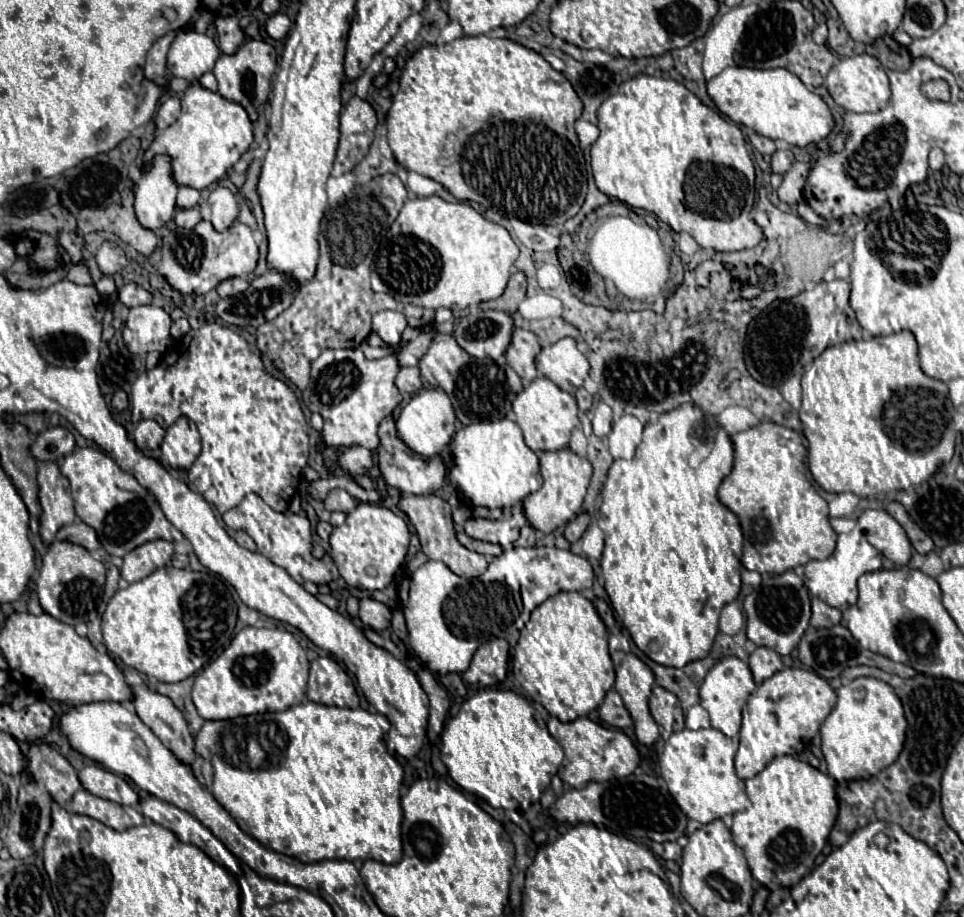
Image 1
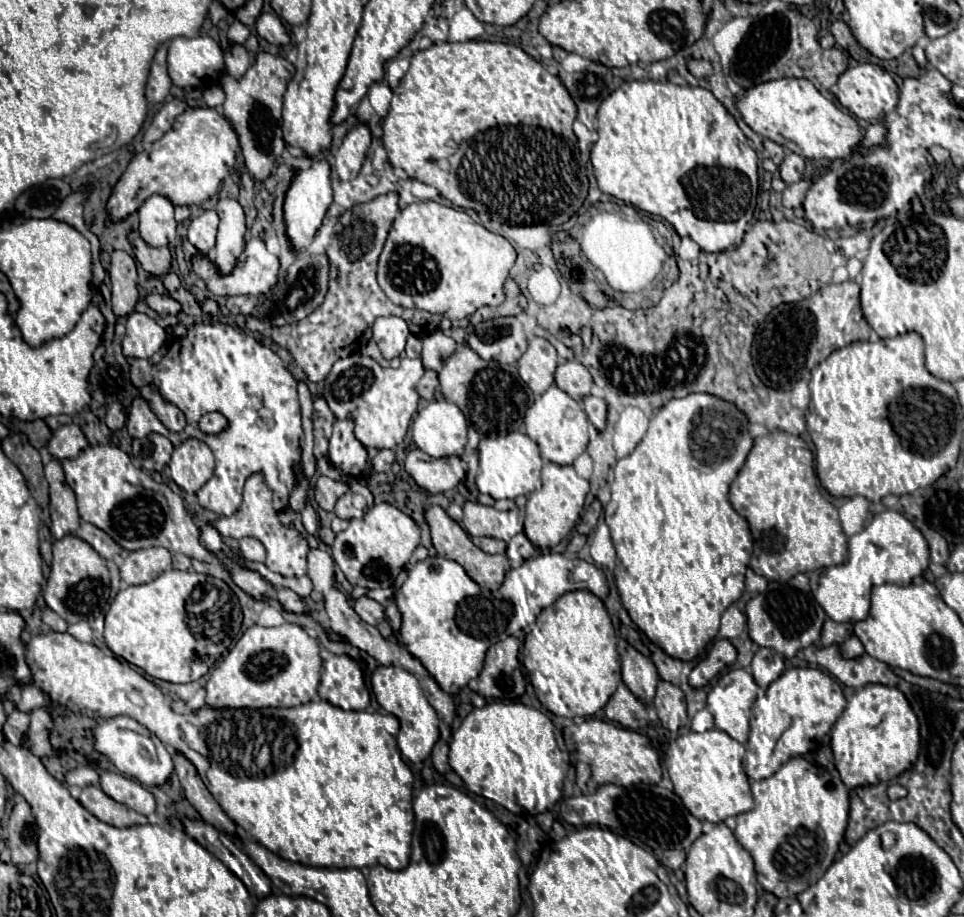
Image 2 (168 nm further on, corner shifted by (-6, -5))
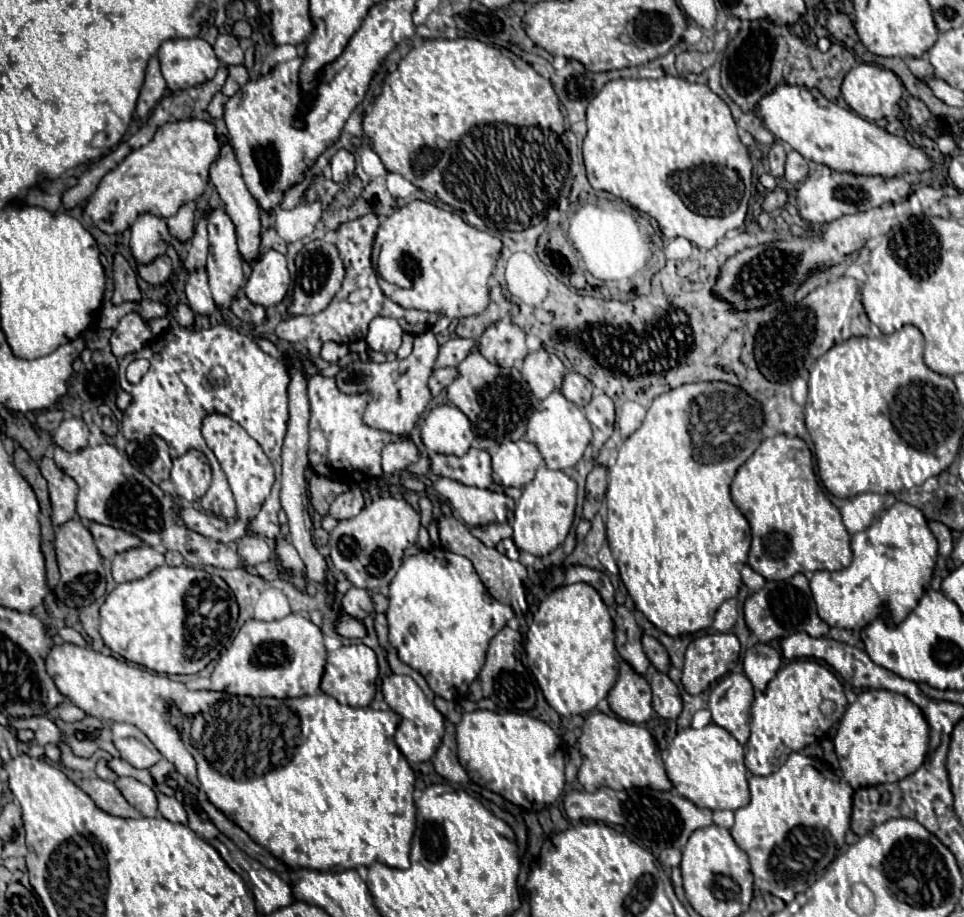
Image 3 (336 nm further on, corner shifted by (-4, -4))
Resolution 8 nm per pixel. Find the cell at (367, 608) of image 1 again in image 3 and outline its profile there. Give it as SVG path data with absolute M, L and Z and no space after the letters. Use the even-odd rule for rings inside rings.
M351 586L343 598L341 598L341 608L357 618L357 620L363 620L371 610L373 610L373 604L371 604L371 592L365 590L365 588L355 588Z

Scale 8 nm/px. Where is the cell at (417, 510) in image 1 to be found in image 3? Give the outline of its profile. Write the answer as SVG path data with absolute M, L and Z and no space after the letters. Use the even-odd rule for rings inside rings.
M441 516L439 518L439 536L441 536L441 546L447 548L449 552L461 554L465 558L469 558L479 574L479 578L483 580L483 584L487 586L487 590L491 592L491 596L501 602L511 606L517 616L524 616L528 613L529 603L527 598L531 598L531 586L533 586L527 569L519 562L509 559L505 554L497 552L495 548L487 548L481 540L477 540L463 522L459 522L453 516Z

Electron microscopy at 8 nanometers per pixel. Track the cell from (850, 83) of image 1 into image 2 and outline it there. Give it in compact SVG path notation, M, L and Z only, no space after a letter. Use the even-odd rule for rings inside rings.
M861 63L855 67L849 67L837 81L835 89L833 89L837 101L849 109L851 115L855 115L857 119L865 119L865 121L877 121L881 119L881 115L887 115L895 109L897 105L897 83L893 81L893 77L879 65L873 63Z

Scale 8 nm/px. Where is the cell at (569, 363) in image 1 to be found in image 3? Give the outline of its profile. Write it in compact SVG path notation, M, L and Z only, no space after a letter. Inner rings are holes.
M567 372L565 378L563 378L563 388L561 388L563 396L571 402L575 402L579 408L587 406L589 400L591 400L591 394L593 394L593 384L577 374L577 372Z

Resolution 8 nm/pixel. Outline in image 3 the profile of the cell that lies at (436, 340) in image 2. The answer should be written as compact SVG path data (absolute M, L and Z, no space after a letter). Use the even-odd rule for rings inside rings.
M455 338L455 340L449 340L445 342L441 348L439 348L439 356L437 356L437 368L443 368L443 366L459 366L467 354L475 348L475 340L469 340L469 338Z

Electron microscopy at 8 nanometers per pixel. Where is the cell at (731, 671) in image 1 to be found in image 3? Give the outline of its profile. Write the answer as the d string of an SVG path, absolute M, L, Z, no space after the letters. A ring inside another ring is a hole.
M727 674L719 680L719 684L711 690L709 696L709 710L713 714L713 722L731 732L739 744L745 744L749 740L751 702L753 688L743 674Z

